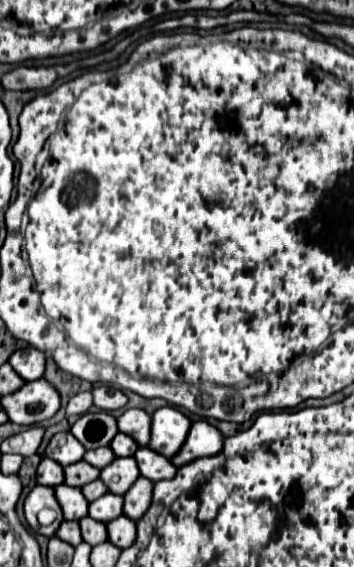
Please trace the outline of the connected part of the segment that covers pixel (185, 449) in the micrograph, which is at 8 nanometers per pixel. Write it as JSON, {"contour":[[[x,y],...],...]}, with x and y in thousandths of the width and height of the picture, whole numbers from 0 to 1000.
{"contour":[[[588,743],[542,746],[542,757],[508,788],[508,795],[480,810],[497,824],[514,824],[559,806],[593,806],[627,795],[627,764]]]}

